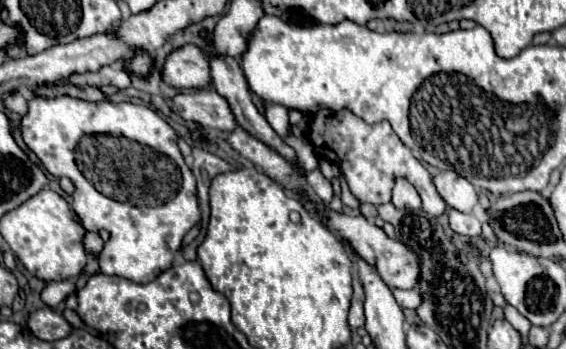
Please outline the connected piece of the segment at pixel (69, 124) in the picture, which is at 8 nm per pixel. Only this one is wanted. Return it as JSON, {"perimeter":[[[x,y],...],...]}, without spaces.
{"perimeter":[[[32,97],[30,99],[30,111],[26,117],[22,117],[22,137],[26,141],[26,145],[38,155],[38,159],[44,163],[44,167],[54,175],[54,177],[70,177],[76,185],[74,191],[74,199],[72,199],[72,209],[76,211],[82,227],[86,231],[100,231],[106,229],[110,231],[110,239],[106,243],[106,247],[100,251],[100,271],[106,275],[118,275],[124,279],[130,279],[134,283],[150,283],[152,279],[156,279],[158,273],[166,271],[176,253],[182,247],[182,239],[184,235],[200,221],[200,211],[198,211],[198,199],[196,199],[196,179],[192,175],[192,171],[188,169],[188,165],[184,163],[184,157],[178,149],[176,143],[176,131],[164,121],[160,119],[150,107],[146,105],[134,105],[134,103],[112,103],[112,101],[82,101],[82,99],[74,99],[74,97],[56,97],[56,99],[42,99],[42,97]]]}

